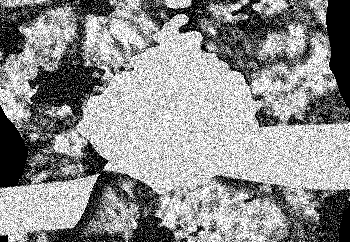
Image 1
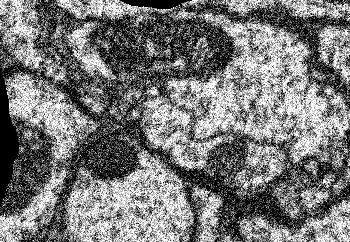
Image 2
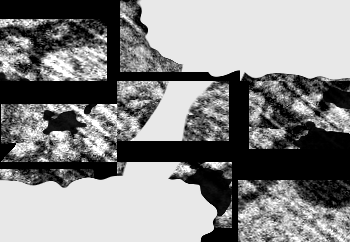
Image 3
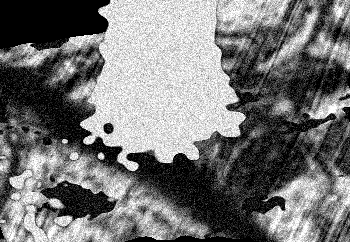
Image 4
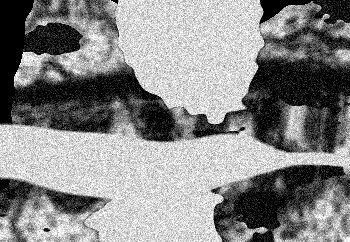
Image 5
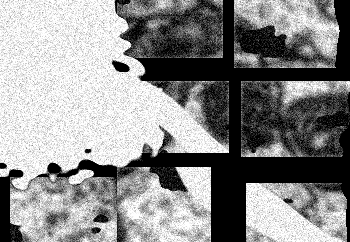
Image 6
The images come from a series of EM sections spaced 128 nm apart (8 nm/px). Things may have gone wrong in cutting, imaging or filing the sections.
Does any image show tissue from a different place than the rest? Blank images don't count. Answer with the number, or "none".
none

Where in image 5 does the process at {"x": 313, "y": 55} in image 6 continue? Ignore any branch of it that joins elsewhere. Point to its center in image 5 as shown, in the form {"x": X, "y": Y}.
{"x": 54, "y": 77}

